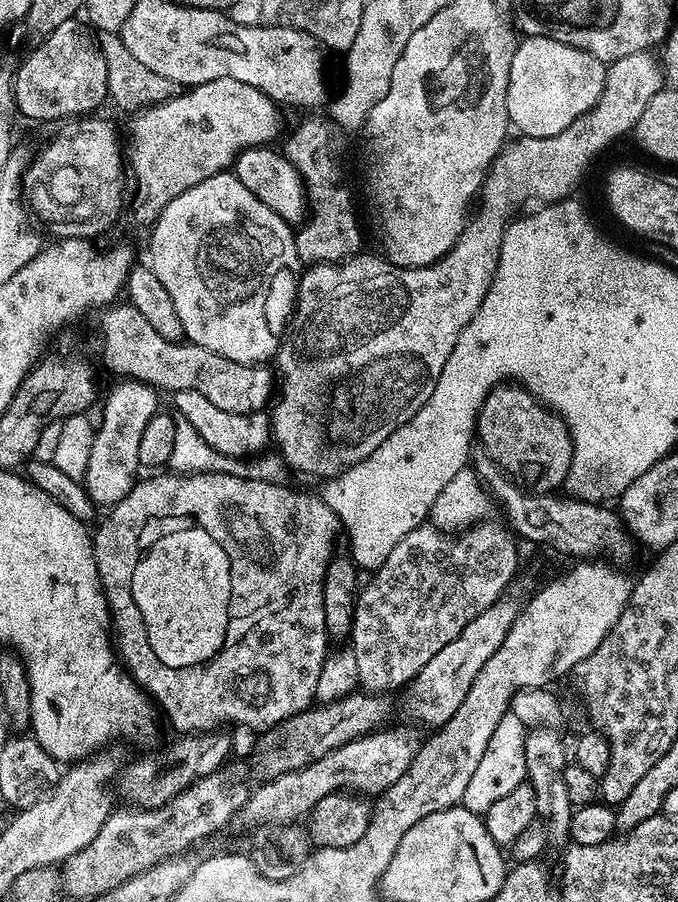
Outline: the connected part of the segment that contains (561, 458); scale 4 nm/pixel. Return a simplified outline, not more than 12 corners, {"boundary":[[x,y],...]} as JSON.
{"boundary":[[504,382],[480,406],[483,451],[521,486],[567,475],[564,419]]}

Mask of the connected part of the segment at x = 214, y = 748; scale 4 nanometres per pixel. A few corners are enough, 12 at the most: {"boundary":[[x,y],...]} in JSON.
{"boundary":[[213,730],[180,734],[123,765],[115,795],[162,806],[214,774],[232,740]]}

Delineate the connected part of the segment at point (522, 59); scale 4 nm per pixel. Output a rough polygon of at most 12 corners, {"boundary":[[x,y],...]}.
{"boundary":[[524,36],[510,62],[509,125],[558,134],[605,69],[586,50]]}

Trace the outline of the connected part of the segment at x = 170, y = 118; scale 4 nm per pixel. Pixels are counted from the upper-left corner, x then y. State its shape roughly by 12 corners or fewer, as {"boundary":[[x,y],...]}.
{"boundary":[[238,78],[131,117],[136,220],[279,137],[276,101]]}

